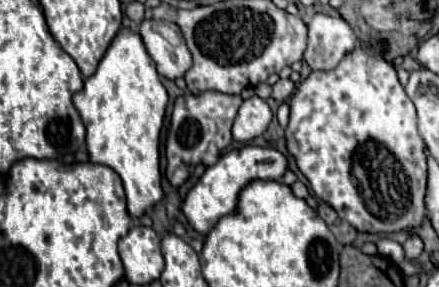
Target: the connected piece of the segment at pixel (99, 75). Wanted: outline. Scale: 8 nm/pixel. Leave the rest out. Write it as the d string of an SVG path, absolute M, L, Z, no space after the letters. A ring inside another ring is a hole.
M121 27L113 37L109 49L97 65L97 71L85 79L85 87L73 95L73 103L81 113L87 127L87 151L93 163L111 167L123 181L127 193L127 209L131 217L141 217L149 207L163 199L161 173L159 173L159 131L163 127L163 115L167 105L167 91L159 79L153 59L145 51L141 35Z

